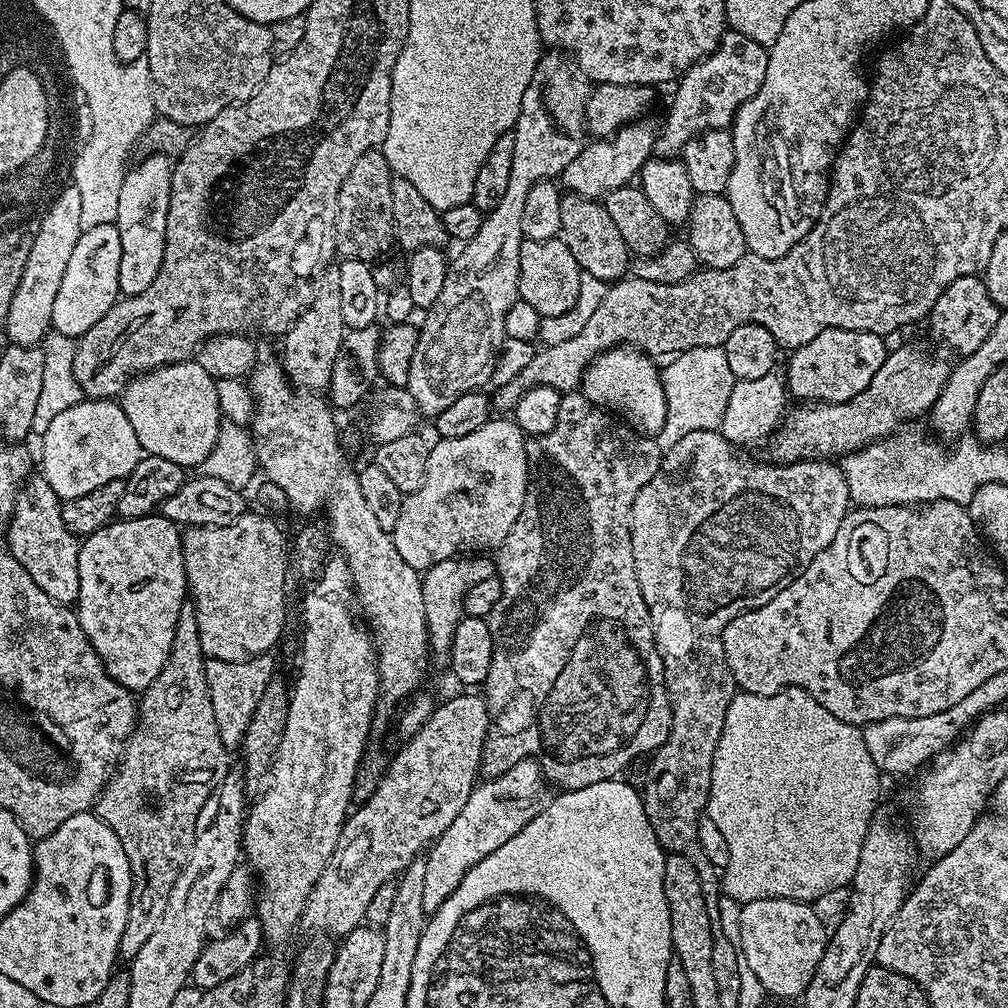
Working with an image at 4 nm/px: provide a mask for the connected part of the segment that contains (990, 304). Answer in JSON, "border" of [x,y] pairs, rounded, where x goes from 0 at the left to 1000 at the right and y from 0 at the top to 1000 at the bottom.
{"border":[[[955,274],[935,292],[931,292],[931,300],[927,300],[924,310],[919,314],[919,322],[925,328],[925,333],[933,341],[952,349],[953,354],[966,351],[978,335],[982,335],[982,327],[986,327],[986,319],[990,319],[994,307],[988,302],[978,288],[975,277],[972,274]]]}

